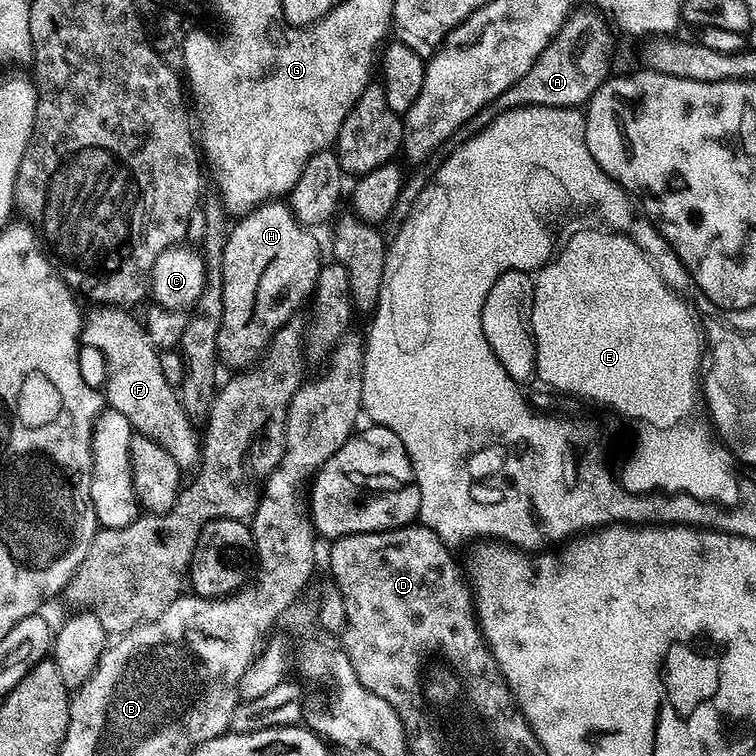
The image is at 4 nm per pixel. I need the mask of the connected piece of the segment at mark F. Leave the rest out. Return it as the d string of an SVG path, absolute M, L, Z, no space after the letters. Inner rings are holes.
M99 307L96 310L96 320L88 319L81 327L81 343L85 347L92 347L102 354L109 372L114 376L110 381L104 396L107 405L118 410L120 414L125 414L133 429L139 434L150 437L151 440L159 442L167 453L175 460L175 464L181 468L184 464L193 461L193 457L200 457L202 442L199 433L194 432L193 421L182 407L179 395L175 387L162 378L160 355L157 349L150 343L143 325L139 319L132 317L132 314L125 309Z

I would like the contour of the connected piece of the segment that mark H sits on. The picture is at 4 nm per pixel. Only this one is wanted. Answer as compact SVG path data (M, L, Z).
M280 198L258 205L235 221L222 261L222 318L221 330L217 335L219 359L236 368L232 370L249 367L267 348L272 335L301 311L300 303L315 293L322 259L319 242L308 232L311 231L300 223L291 207Z

